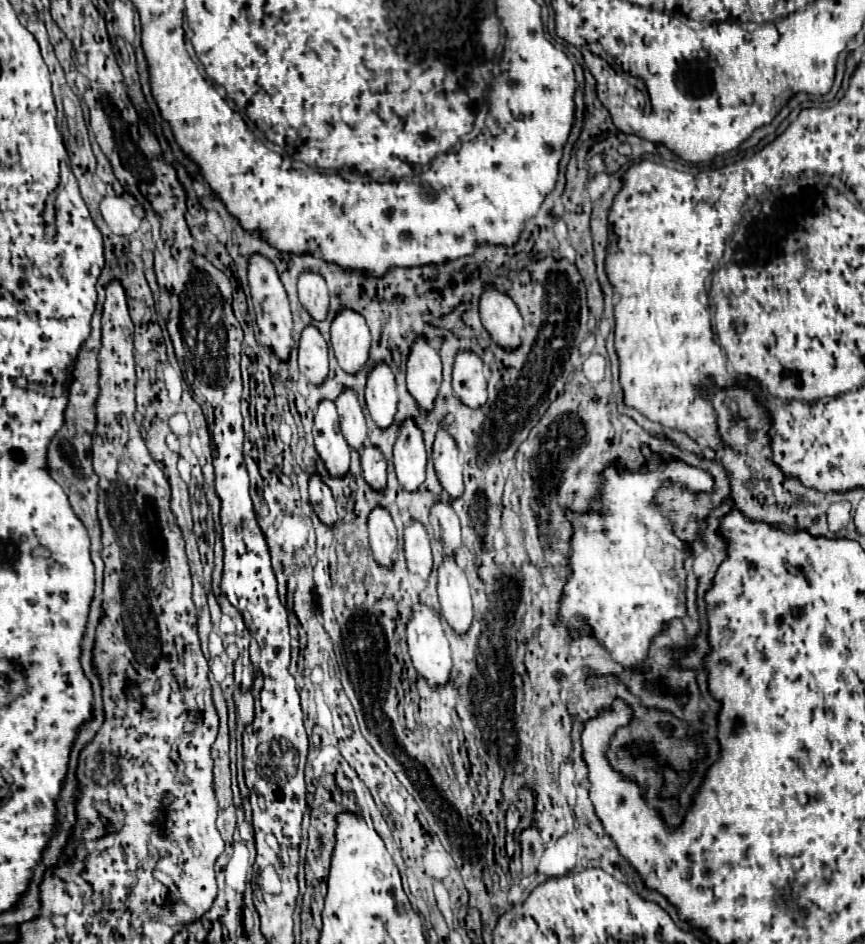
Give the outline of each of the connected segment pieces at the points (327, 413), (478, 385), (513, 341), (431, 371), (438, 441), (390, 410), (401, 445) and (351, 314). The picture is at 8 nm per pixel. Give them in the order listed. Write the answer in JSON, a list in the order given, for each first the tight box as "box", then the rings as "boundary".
[{"box":[315,399,349,477],"boundary":[[[321,399],[315,411],[315,447],[319,457],[325,461],[327,471],[333,477],[341,477],[349,469],[349,451],[343,433],[339,431],[339,417],[335,411],[335,403],[331,399]]]},{"box":[453,351,487,407],"boundary":[[[459,351],[453,365],[453,391],[469,407],[481,407],[487,401],[487,379],[483,361],[473,351]]]},{"box":[479,285,523,349],"boundary":[[[487,285],[481,293],[479,313],[485,329],[497,345],[515,349],[521,343],[523,319],[509,295],[503,295],[495,285]]]},{"box":[407,337,441,411],"boundary":[[[417,337],[411,345],[407,359],[407,389],[423,411],[433,407],[441,385],[441,357],[427,343],[425,337]]]},{"box":[433,429,463,499],"boundary":[[[439,429],[435,435],[433,461],[443,489],[449,493],[451,499],[459,497],[463,493],[463,465],[459,459],[459,447],[455,439],[451,439],[447,429]]]},{"box":[365,363,397,429],"boundary":[[[375,363],[375,367],[369,371],[365,399],[367,409],[377,427],[381,429],[389,427],[393,415],[397,413],[397,391],[395,391],[395,375],[387,367],[387,363]]]},{"box":[393,419,427,491],"boundary":[[[405,419],[401,423],[393,447],[393,459],[395,459],[395,473],[399,483],[407,491],[415,491],[425,479],[425,459],[427,459],[423,433],[419,431],[415,419]]]},{"box":[331,307,371,373],"boundary":[[[349,307],[339,309],[331,323],[331,345],[339,365],[347,373],[357,373],[365,365],[371,345],[369,327],[363,315]]]}]

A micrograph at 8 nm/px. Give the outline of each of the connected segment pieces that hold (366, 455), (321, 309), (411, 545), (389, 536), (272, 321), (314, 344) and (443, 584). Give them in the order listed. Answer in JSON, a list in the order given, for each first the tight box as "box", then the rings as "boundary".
[{"box":[361,443,387,489],"boundary":[[[367,443],[367,447],[363,447],[363,451],[361,451],[361,469],[363,469],[365,481],[373,489],[383,489],[385,487],[387,461],[381,455],[381,451],[371,443]]]},{"box":[297,271,329,321],"boundary":[[[303,271],[297,287],[299,287],[299,301],[311,313],[311,317],[317,321],[325,319],[327,305],[329,305],[325,279],[315,271]]]},{"box":[403,521,433,579],"boundary":[[[411,521],[405,527],[403,551],[405,551],[409,571],[419,575],[421,579],[427,579],[433,567],[433,559],[431,559],[431,543],[429,543],[423,523]]]},{"box":[367,507,397,565],"boundary":[[[375,507],[367,519],[371,551],[377,563],[391,565],[391,557],[397,549],[397,529],[391,515],[383,507]]]},{"box":[249,253,295,359],"boundary":[[[259,253],[251,255],[251,259],[249,259],[249,287],[251,287],[251,297],[253,297],[253,305],[255,305],[255,313],[257,313],[257,325],[259,325],[261,333],[271,339],[271,347],[277,353],[277,357],[287,359],[289,351],[295,343],[291,337],[293,321],[291,321],[289,299],[287,299],[287,293],[283,291],[283,283],[279,279],[279,273],[275,271],[275,265],[265,255],[259,255]]]},{"box":[299,325,329,383],"boundary":[[[307,325],[299,337],[299,371],[309,383],[323,383],[329,371],[327,343],[315,325]]]},{"box":[437,555,473,633],"boundary":[[[445,555],[437,569],[437,591],[443,617],[457,633],[465,633],[473,619],[473,605],[467,575],[453,555]]]}]

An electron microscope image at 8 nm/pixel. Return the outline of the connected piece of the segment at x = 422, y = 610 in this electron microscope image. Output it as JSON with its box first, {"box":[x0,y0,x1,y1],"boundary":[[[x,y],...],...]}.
{"box":[407,603,451,685],"boundary":[[[415,603],[411,609],[411,619],[407,621],[407,643],[413,667],[423,675],[431,685],[443,685],[449,677],[451,669],[451,653],[449,653],[449,641],[445,637],[439,613],[431,609],[425,603]]]}

